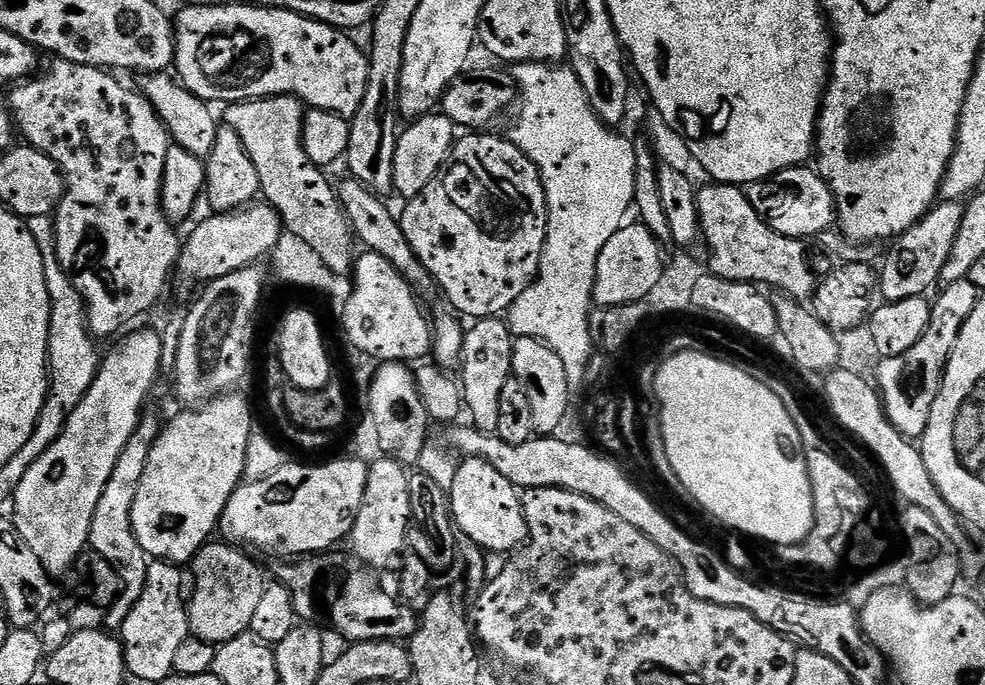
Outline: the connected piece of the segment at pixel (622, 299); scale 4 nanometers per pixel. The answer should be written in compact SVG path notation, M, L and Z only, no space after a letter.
M625 223L623 228L616 231L614 238L610 238L606 246L602 246L602 254L598 258L596 285L592 291L593 301L601 309L605 309L633 304L646 298L646 294L654 290L658 278L662 278L664 273L666 263L664 252L665 249L656 241L654 234L650 234L645 224Z

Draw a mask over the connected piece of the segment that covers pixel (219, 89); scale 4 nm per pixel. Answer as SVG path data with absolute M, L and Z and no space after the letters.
M247 2L240 4L196 4L193 8L184 8L174 16L174 31L176 34L176 59L174 61L174 72L181 84L193 92L199 100L213 102L221 100L224 106L236 104L239 100L261 100L267 96L296 96L300 103L309 109L317 108L333 112L345 118L356 115L358 106L362 106L362 100L366 98L367 82L370 78L370 66L368 65L368 52L360 49L351 40L347 31L339 28L332 28L317 20L311 20L308 16L294 14L290 10L281 8L255 8Z

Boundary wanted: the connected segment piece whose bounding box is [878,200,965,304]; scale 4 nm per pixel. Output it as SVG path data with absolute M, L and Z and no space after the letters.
M944 200L933 206L910 230L895 237L878 268L878 292L887 303L902 302L902 298L924 296L937 287L942 266L954 250L958 230L962 226L965 205L958 200Z

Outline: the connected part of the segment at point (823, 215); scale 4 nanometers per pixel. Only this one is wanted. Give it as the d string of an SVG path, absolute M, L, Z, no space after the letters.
M807 165L787 168L749 184L746 195L755 212L784 236L803 240L814 238L822 231L831 229L837 221L836 199L829 184L821 178L819 171Z

